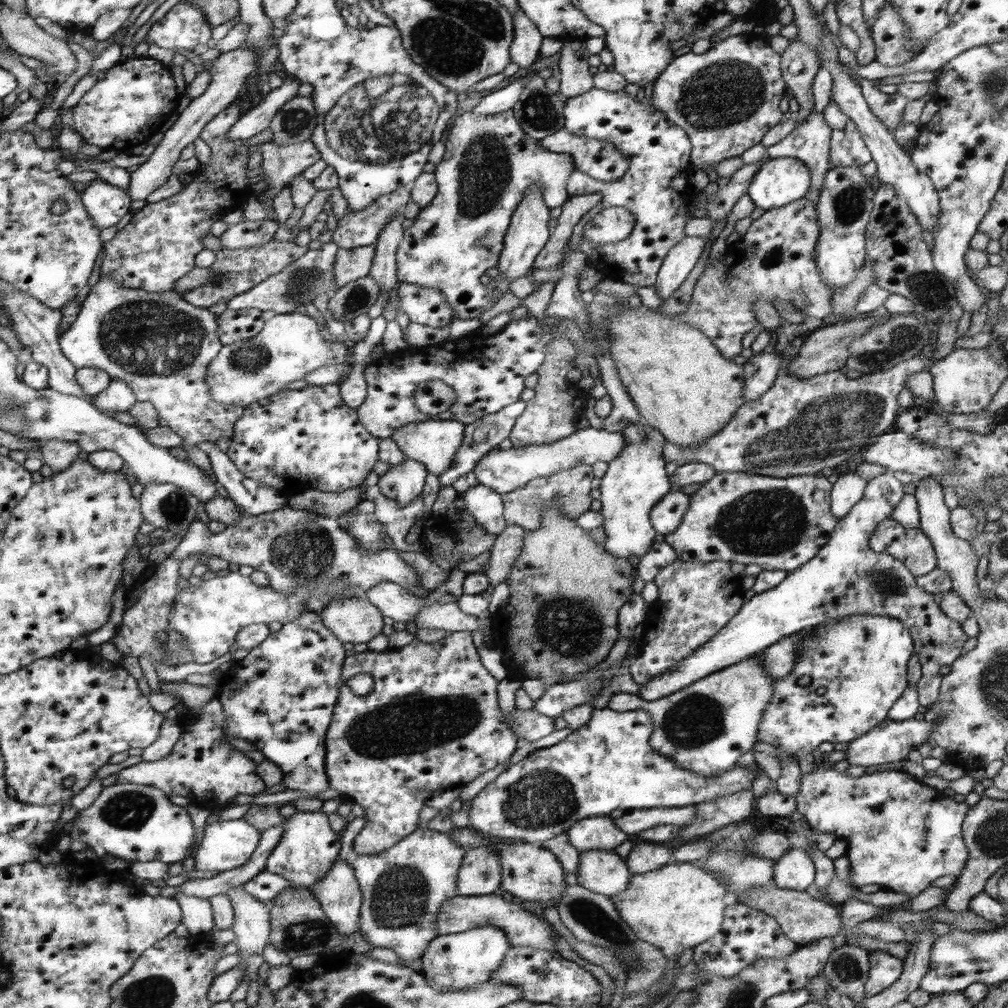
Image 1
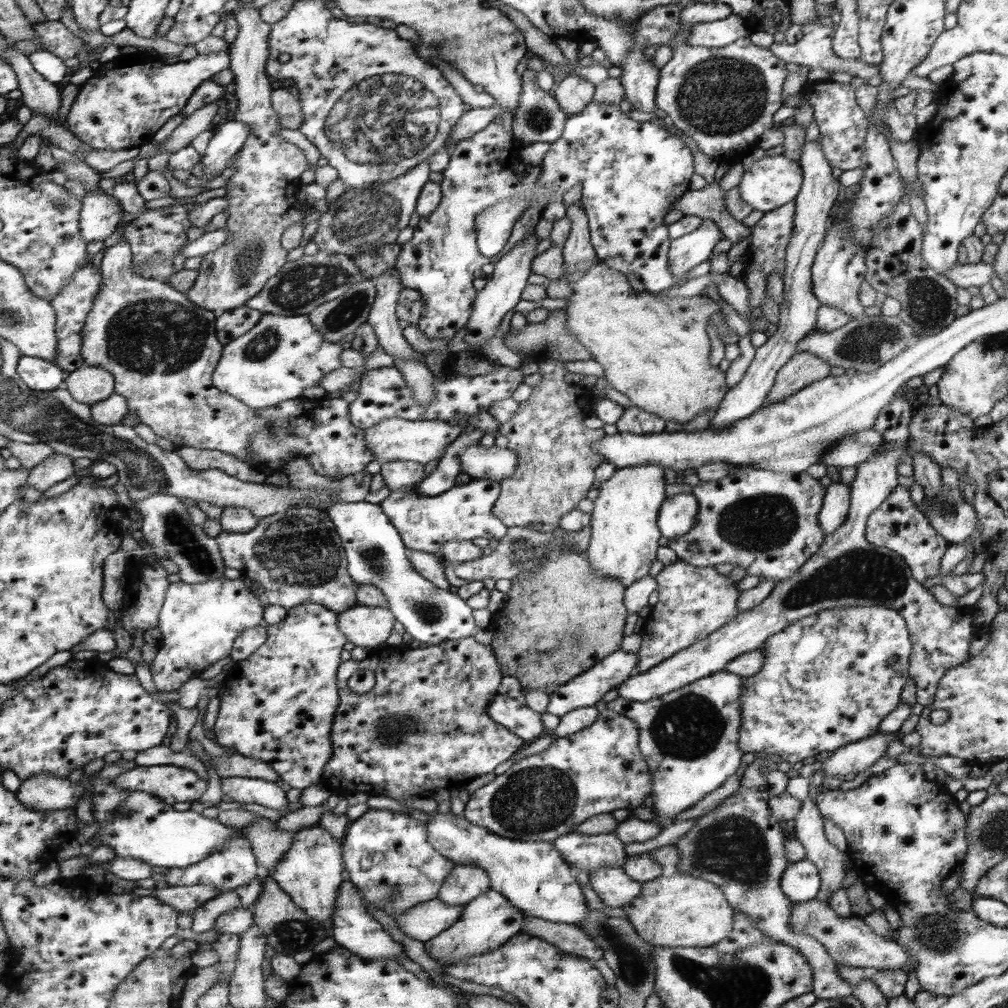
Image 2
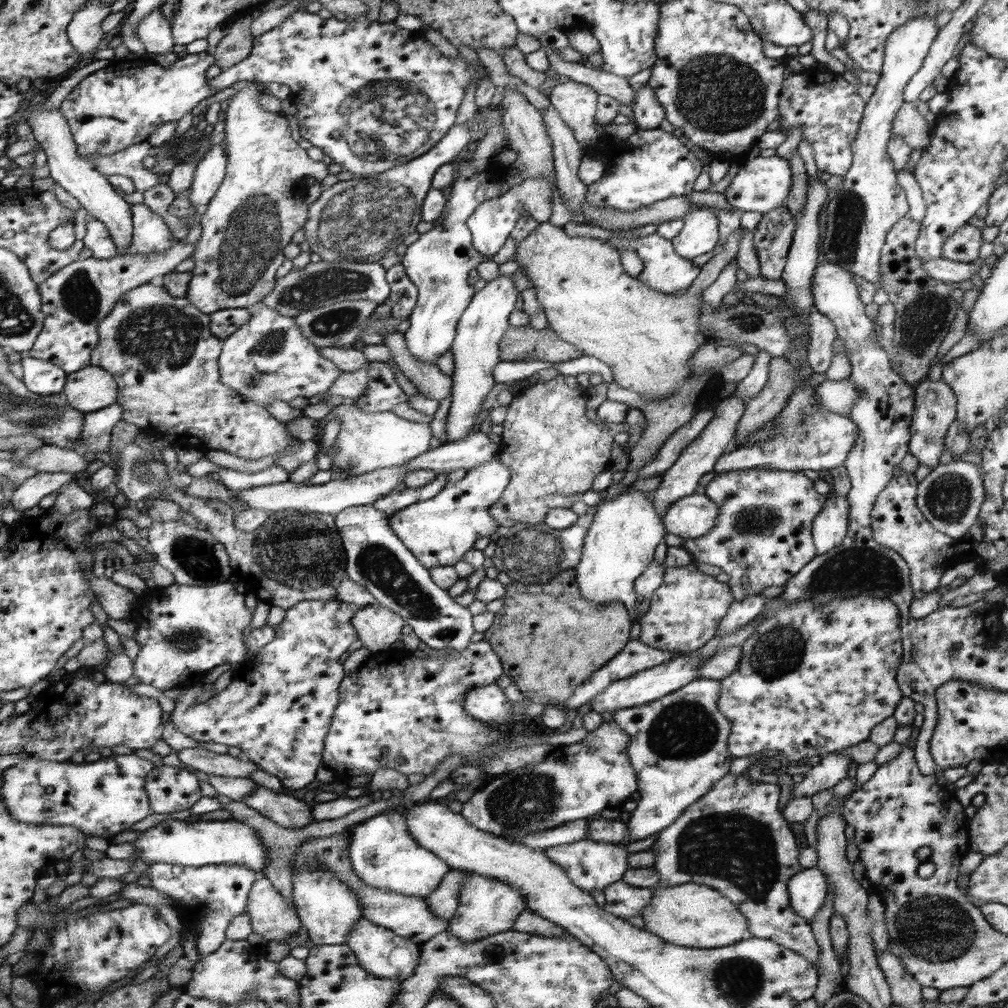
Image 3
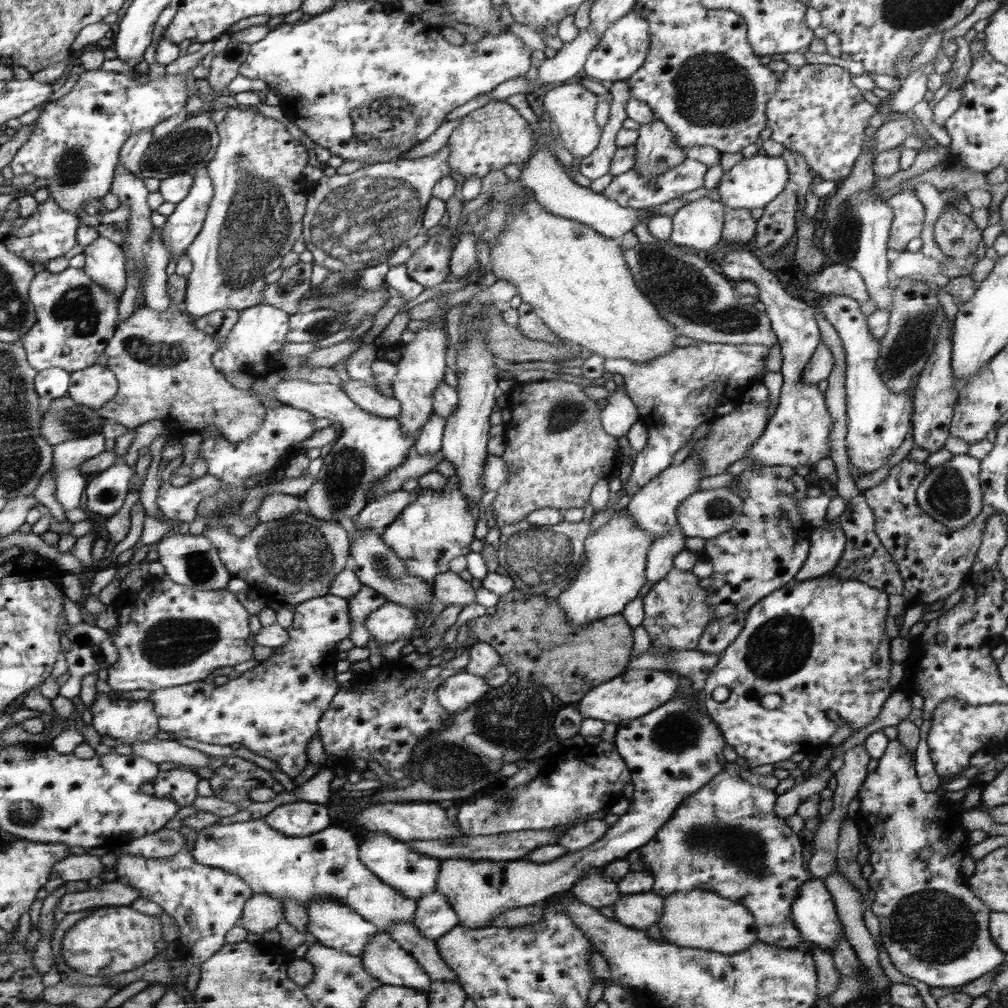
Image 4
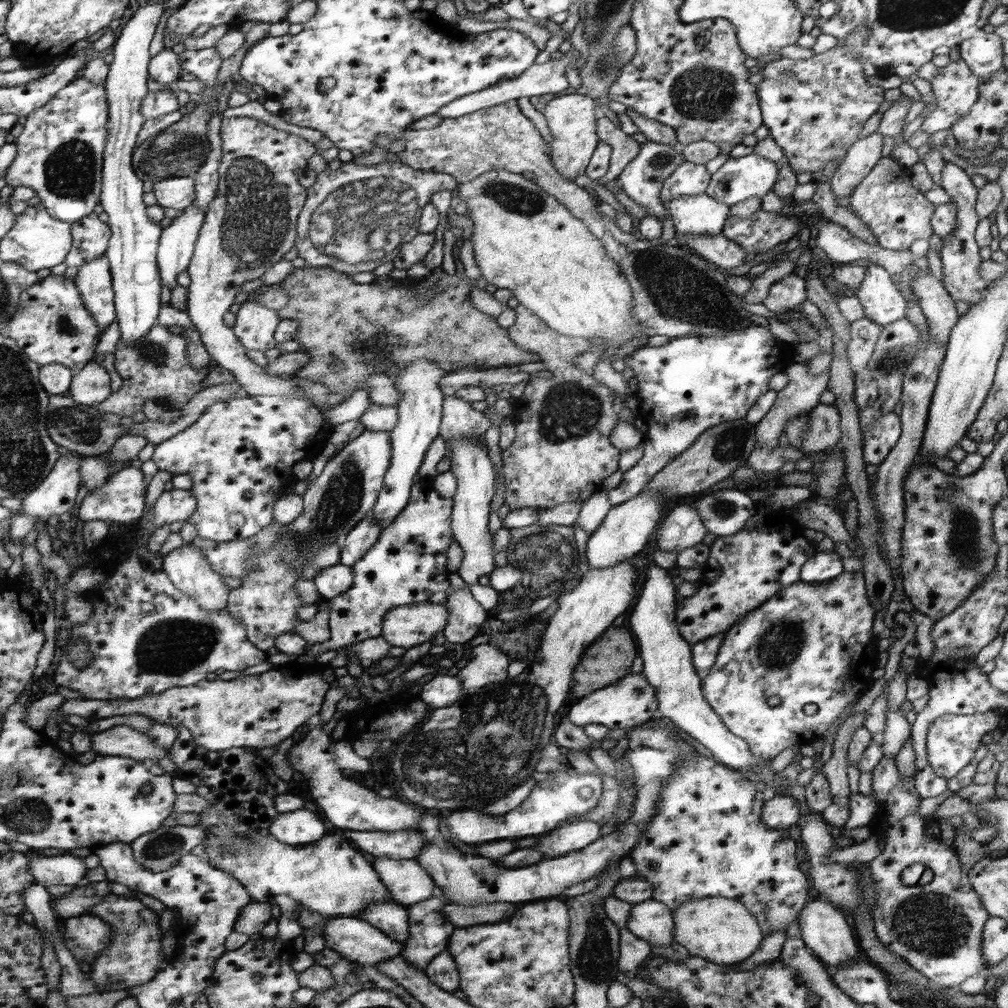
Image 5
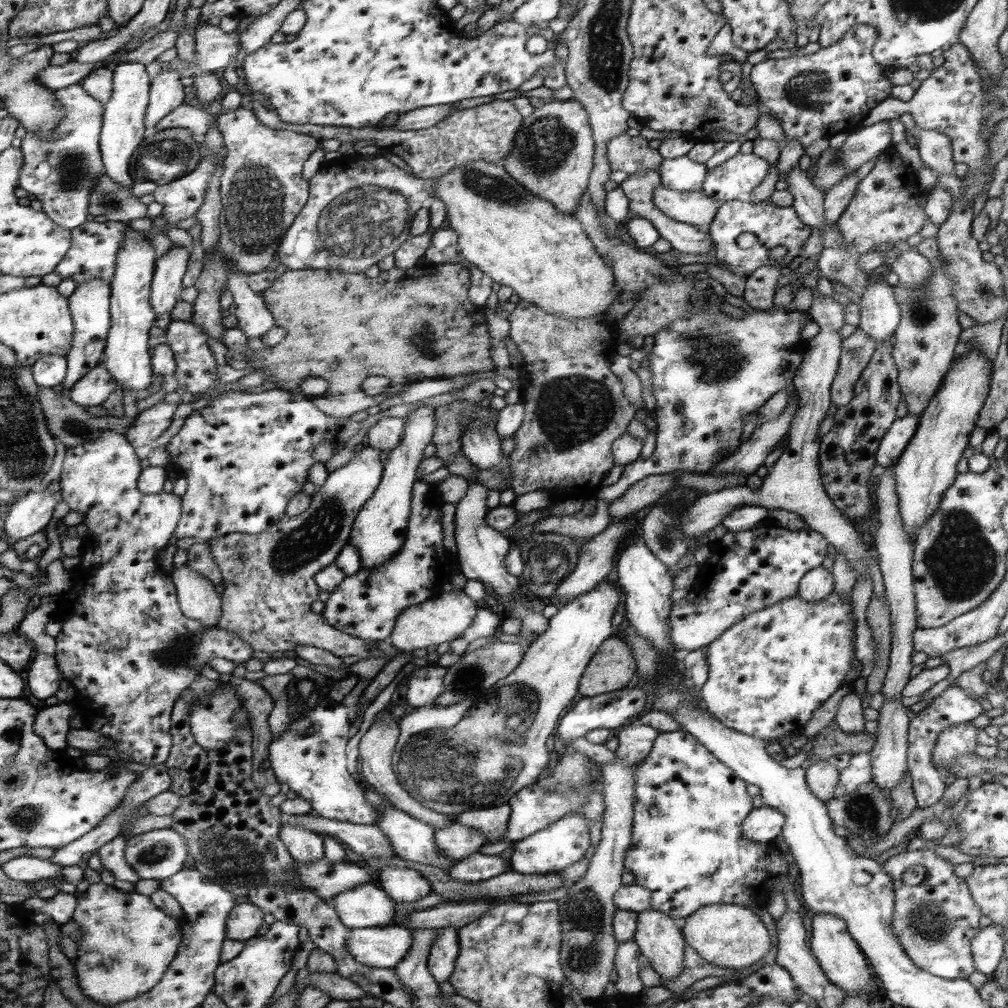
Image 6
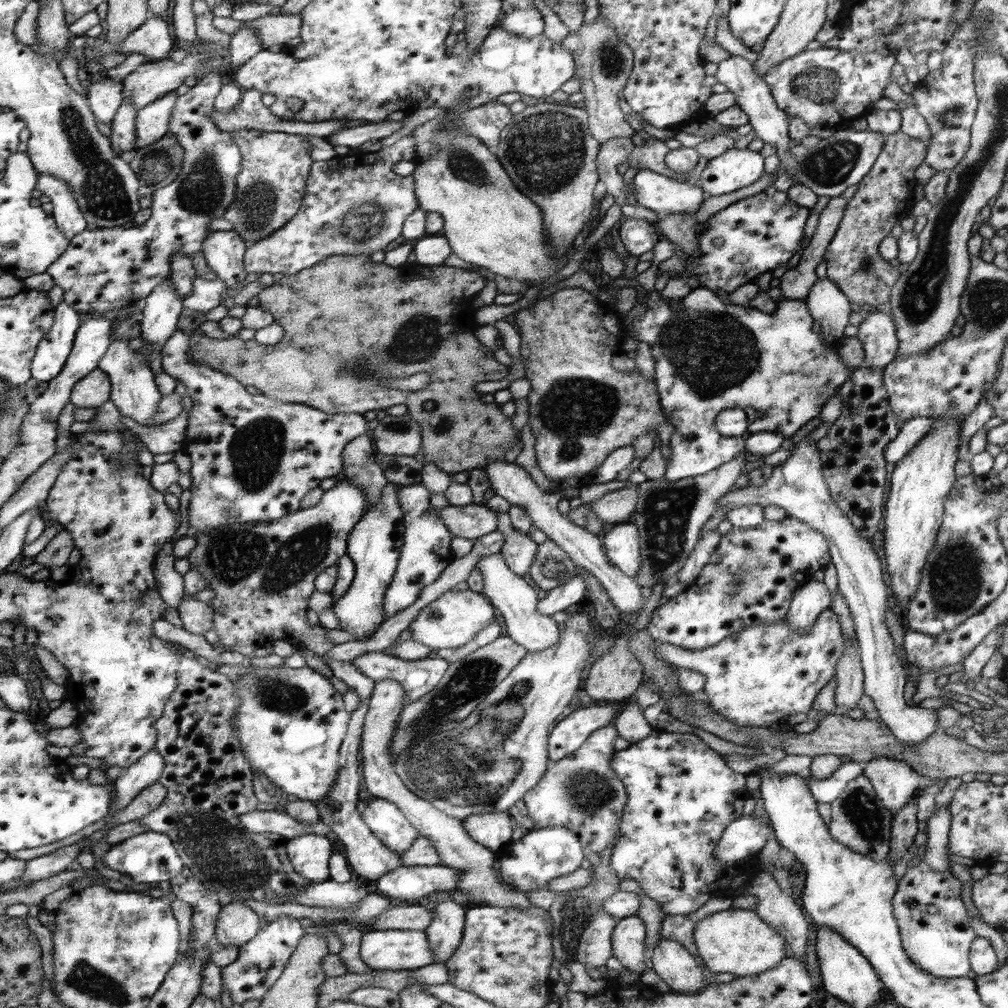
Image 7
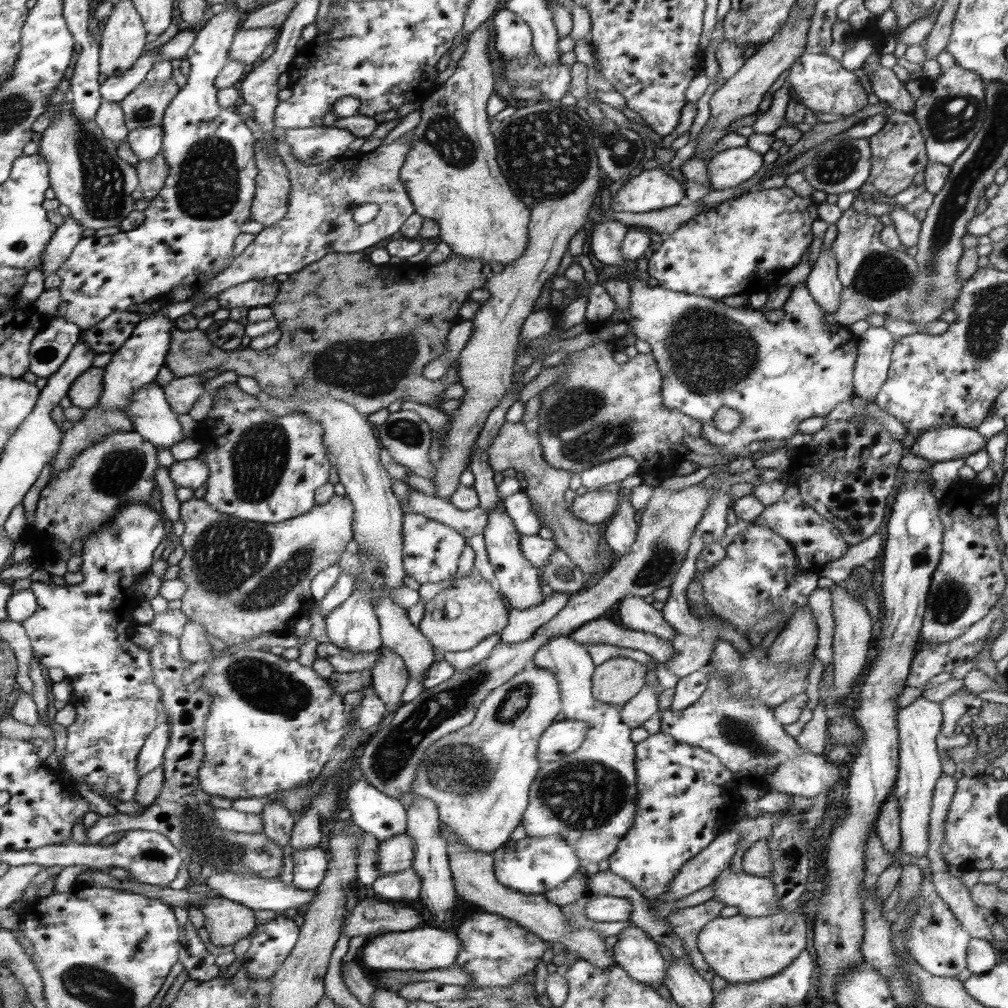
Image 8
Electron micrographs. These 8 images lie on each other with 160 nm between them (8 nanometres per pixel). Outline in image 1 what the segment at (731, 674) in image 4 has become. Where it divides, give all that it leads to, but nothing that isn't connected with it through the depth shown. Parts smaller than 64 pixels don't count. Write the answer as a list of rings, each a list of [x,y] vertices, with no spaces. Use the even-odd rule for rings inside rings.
[[[856,614],[817,624],[802,637],[793,671],[786,678],[775,679],[774,694],[763,712],[757,742],[794,754],[802,749],[812,752],[822,742],[854,741],[888,719],[891,706],[909,685],[907,664],[914,652],[912,636],[897,618]],[[802,676],[810,678],[808,686],[798,685]]]

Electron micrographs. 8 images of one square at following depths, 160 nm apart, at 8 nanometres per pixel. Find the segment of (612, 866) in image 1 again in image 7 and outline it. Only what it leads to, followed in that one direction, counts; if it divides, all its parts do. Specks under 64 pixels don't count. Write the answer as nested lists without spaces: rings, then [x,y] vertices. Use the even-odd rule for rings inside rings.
[[[660,937],[653,947],[651,969],[670,988],[670,992],[699,993],[704,987],[703,968],[677,940]]]

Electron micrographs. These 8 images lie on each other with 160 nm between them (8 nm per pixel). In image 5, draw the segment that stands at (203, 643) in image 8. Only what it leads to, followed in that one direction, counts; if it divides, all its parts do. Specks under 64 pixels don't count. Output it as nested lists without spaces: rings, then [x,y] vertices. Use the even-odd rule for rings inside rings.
[[[187,543],[187,545],[173,550],[163,556],[162,566],[161,570],[168,575],[174,586],[184,592],[186,596],[193,598],[201,609],[215,611],[227,608],[227,598],[231,588],[226,585],[224,578],[210,566],[204,553],[201,553],[198,547]]]

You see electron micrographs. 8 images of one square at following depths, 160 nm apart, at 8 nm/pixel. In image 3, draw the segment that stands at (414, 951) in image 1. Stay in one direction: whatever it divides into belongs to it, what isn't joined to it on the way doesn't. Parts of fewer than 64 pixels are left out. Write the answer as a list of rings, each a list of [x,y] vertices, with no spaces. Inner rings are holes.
[[[404,809],[384,811],[357,823],[352,828],[348,857],[352,869],[366,886],[425,899],[437,891],[441,881],[452,870],[436,853],[422,848],[406,826]]]

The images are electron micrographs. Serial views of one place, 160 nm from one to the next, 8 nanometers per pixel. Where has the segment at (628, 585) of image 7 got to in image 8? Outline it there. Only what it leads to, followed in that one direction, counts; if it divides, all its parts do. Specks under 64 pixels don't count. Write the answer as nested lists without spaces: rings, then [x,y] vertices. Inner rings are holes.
[[[625,596],[617,602],[616,614],[626,629],[646,632],[670,642],[676,636],[676,630],[664,620],[662,611],[645,602],[644,597]]]

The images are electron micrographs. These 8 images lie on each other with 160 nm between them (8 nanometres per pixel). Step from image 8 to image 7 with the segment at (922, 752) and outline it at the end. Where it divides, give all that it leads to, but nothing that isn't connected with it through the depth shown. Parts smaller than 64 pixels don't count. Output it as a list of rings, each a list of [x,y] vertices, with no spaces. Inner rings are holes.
[[[815,420],[814,423],[807,424],[804,427],[804,431],[789,443],[789,449],[791,450],[789,459],[773,468],[773,474],[768,478],[768,482],[764,482],[762,486],[756,486],[756,488],[752,486],[742,489],[735,488],[718,500],[718,506],[728,512],[732,508],[744,505],[758,505],[762,507],[777,505],[785,510],[787,516],[802,520],[810,528],[821,532],[827,538],[829,555],[837,570],[838,588],[849,606],[850,614],[854,621],[861,667],[863,668],[863,691],[872,698],[874,706],[876,706],[876,710],[880,714],[880,720],[894,733],[896,739],[906,744],[921,743],[923,740],[928,739],[934,731],[938,730],[935,713],[937,710],[923,709],[916,704],[908,705],[904,699],[904,686],[907,682],[905,668],[900,661],[899,654],[896,653],[894,641],[886,625],[886,616],[884,615],[891,602],[888,586],[886,586],[882,577],[884,576],[884,570],[882,570],[878,554],[872,547],[871,540],[863,539],[856,527],[847,519],[844,511],[832,502],[832,496],[830,496],[830,490],[822,472],[821,452],[817,447],[817,440],[807,437],[809,436],[809,429],[814,425],[817,425]]]

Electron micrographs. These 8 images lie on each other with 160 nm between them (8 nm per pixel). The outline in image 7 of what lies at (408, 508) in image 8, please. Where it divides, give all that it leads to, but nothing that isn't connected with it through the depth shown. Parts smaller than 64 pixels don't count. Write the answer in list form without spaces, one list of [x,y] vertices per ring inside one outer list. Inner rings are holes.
[[[448,505],[438,509],[438,512],[454,537],[462,536],[474,540],[498,528],[497,512],[485,505]]]

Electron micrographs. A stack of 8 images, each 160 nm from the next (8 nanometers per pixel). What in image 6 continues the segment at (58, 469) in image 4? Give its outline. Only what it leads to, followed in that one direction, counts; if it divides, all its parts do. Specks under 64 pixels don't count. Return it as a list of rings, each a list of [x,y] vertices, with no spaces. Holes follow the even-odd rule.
[[[52,481],[46,490],[28,492],[9,508],[2,527],[2,530],[6,531],[6,537],[17,541],[44,531],[48,522],[52,520],[54,507],[62,501],[60,481]]]

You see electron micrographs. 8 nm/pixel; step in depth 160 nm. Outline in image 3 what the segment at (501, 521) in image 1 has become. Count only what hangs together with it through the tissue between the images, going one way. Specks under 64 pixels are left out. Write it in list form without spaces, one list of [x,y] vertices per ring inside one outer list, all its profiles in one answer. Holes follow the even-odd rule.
[[[493,458],[482,466],[464,472],[462,480],[446,482],[446,487],[436,497],[394,511],[388,517],[389,523],[426,568],[453,566],[464,558],[478,538],[494,536],[502,527],[490,510],[509,487],[509,480],[509,468],[498,458]]]

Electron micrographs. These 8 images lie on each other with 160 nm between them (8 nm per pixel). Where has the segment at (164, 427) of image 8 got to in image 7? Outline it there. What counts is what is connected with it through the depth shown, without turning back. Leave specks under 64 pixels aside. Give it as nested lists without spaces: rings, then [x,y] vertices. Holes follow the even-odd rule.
[[[112,339],[110,348],[104,358],[100,360],[98,369],[107,373],[112,382],[110,400],[119,408],[121,416],[128,416],[144,426],[156,427],[154,416],[158,416],[157,408],[160,406],[162,394],[158,392],[158,386],[154,384],[154,372],[142,360],[140,352],[136,352],[128,346],[129,342],[130,339]]]

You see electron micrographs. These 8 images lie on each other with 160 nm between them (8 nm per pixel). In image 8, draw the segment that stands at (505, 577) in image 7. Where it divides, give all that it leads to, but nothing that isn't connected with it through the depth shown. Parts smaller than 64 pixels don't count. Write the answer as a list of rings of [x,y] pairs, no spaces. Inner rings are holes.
[[[554,636],[546,641],[536,651],[531,664],[541,666],[553,672],[558,679],[562,695],[562,712],[560,718],[579,720],[587,724],[585,741],[570,755],[549,765],[542,765],[529,790],[529,805],[525,810],[521,822],[526,833],[531,838],[542,836],[558,836],[566,840],[580,860],[581,865],[598,863],[610,858],[624,835],[630,830],[635,813],[635,800],[637,799],[636,773],[634,766],[635,742],[630,740],[632,728],[622,722],[620,707],[610,706],[598,702],[591,689],[591,678],[596,670],[592,657],[586,645],[580,644],[567,636]]]

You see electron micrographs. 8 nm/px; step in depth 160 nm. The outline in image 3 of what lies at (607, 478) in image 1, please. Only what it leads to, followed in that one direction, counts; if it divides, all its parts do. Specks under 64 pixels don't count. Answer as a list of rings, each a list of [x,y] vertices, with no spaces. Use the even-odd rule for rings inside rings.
[[[625,491],[616,498],[602,501],[584,537],[580,562],[574,568],[581,595],[596,604],[622,601],[631,618],[637,618],[635,580],[653,561],[656,547],[665,534],[666,528],[654,504],[646,498],[646,492]]]

